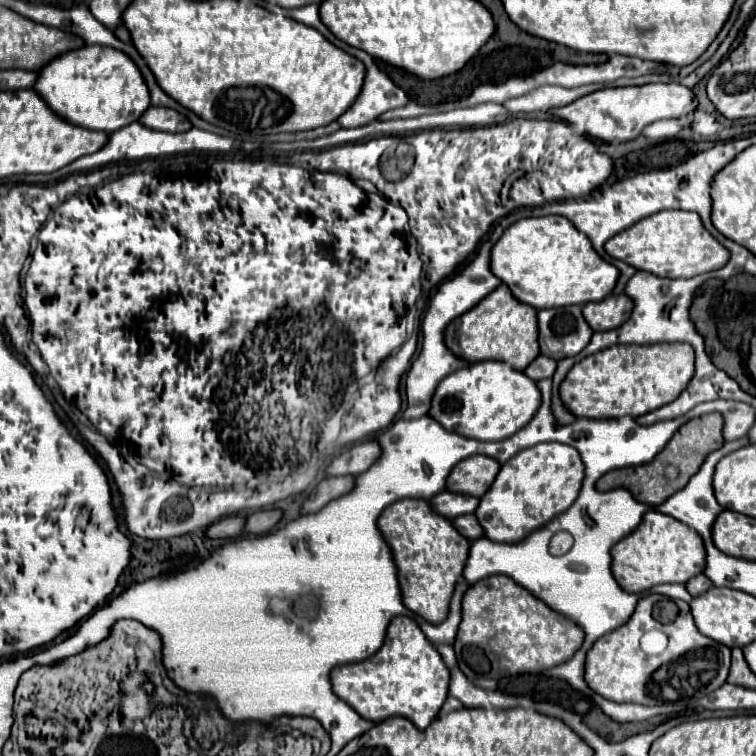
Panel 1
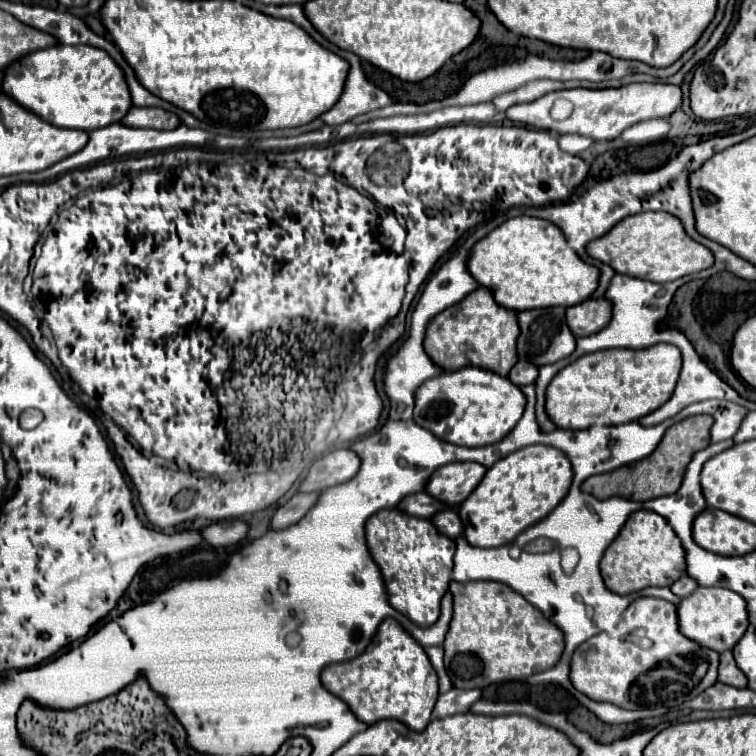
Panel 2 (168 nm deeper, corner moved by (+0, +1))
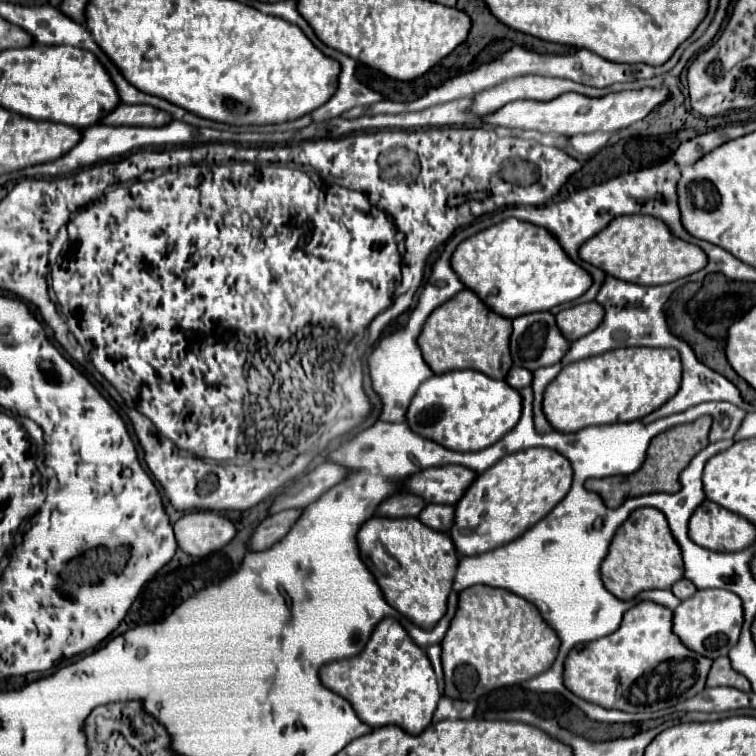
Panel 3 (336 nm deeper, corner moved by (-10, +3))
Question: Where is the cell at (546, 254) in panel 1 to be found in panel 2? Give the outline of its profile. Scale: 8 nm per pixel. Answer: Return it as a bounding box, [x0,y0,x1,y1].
[469,215,601,311]

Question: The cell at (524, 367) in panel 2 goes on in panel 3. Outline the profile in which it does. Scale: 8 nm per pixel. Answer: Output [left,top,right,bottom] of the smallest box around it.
[505,367,533,389]

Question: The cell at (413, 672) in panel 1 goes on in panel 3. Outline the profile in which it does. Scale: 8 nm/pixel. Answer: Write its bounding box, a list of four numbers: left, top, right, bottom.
[319,617,441,735]

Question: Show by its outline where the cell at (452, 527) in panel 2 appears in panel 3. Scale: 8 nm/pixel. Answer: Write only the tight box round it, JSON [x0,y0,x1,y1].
[419,505,453,531]

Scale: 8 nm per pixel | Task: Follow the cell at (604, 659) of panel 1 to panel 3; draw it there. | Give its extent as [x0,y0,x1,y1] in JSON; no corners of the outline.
[565,601,711,713]

